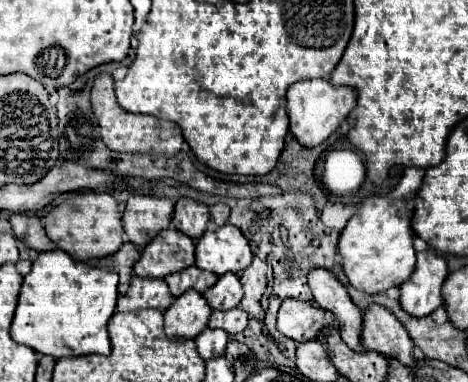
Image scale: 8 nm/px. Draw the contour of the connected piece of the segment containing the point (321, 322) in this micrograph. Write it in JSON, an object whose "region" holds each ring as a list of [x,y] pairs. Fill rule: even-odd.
{"region":[[[287,298],[277,314],[277,330],[299,344],[317,340],[329,326],[335,326],[335,316],[331,312],[293,298]]]}

